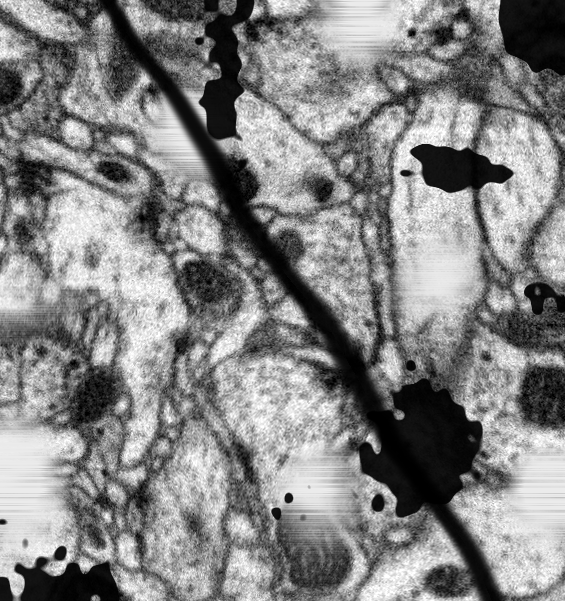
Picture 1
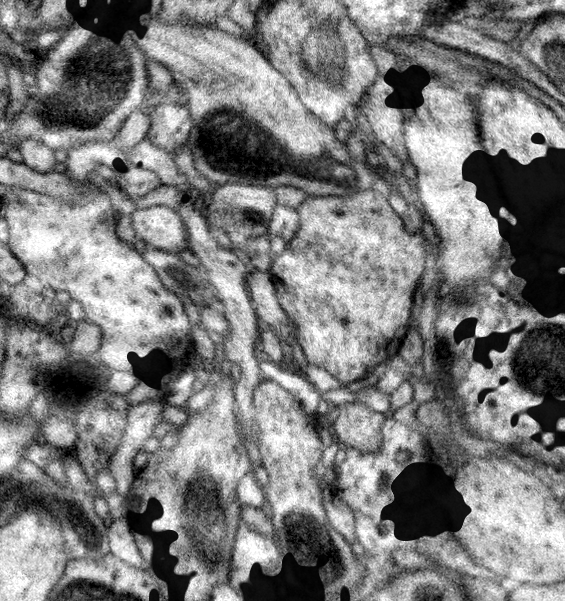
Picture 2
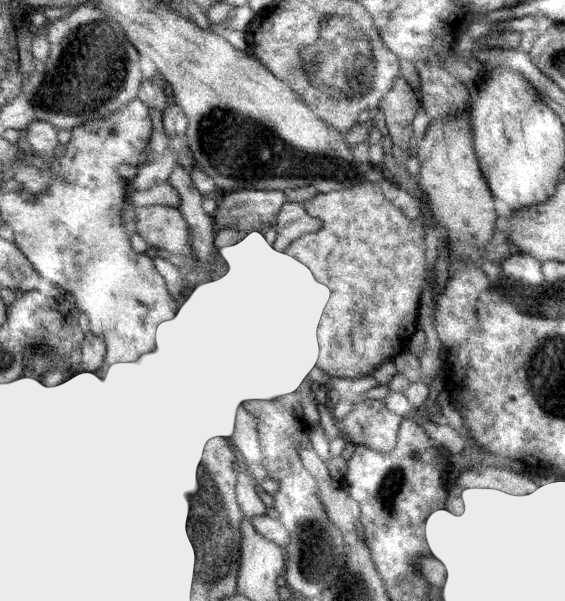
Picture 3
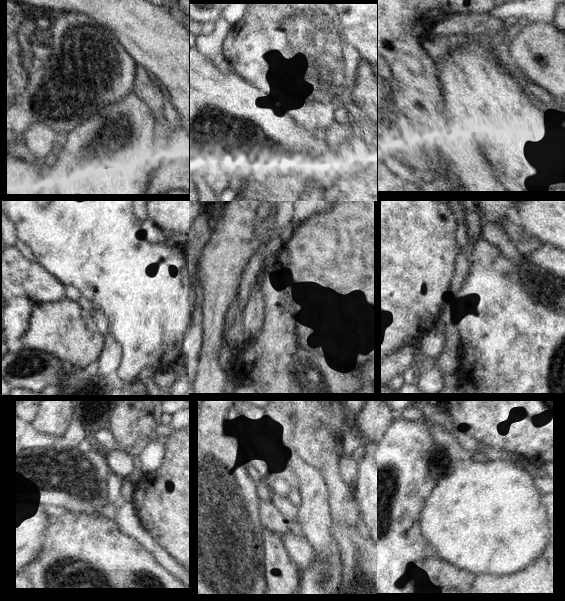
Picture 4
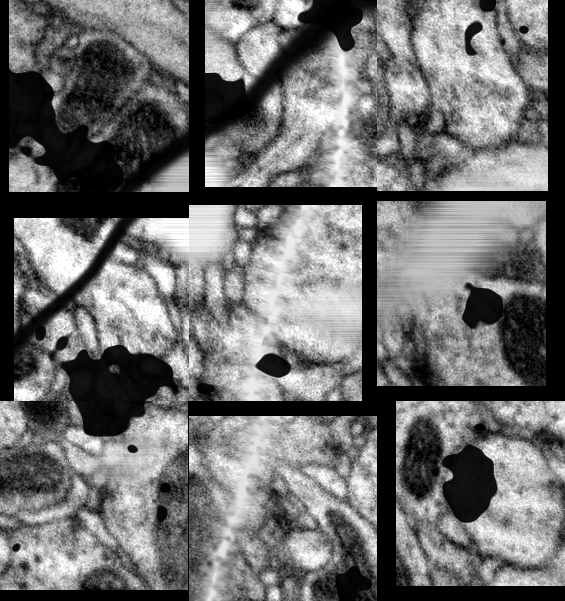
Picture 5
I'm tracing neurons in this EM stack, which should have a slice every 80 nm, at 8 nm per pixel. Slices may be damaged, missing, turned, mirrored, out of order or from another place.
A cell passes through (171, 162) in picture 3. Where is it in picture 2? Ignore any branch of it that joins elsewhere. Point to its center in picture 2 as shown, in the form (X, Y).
(138, 183)

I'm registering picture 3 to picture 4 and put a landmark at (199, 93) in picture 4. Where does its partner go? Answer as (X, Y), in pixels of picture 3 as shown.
(215, 82)

